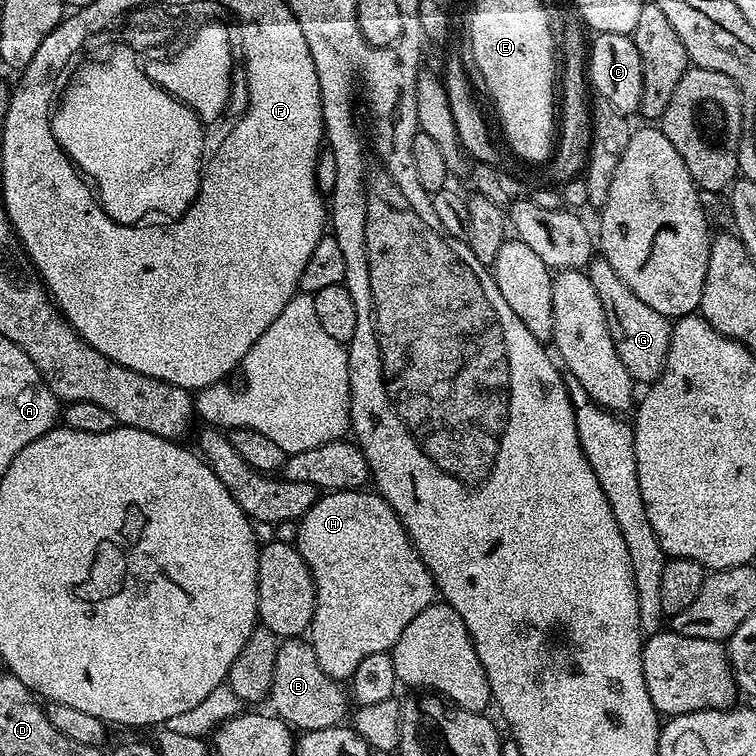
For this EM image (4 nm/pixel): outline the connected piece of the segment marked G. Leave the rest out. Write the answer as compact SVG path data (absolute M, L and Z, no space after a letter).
M603 258L588 261L586 271L590 282L594 282L594 290L598 290L598 298L602 298L602 310L606 314L606 326L610 330L610 338L614 342L614 350L618 350L618 358L622 358L622 366L631 374L633 381L647 386L657 380L664 371L664 363L668 357L668 347L672 337L672 324L669 317L658 314L630 286L618 278L614 266Z

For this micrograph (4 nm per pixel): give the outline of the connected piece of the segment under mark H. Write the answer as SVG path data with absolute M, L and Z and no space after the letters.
M349 490L347 492L328 492L321 495L314 502L314 506L310 506L310 510L305 516L300 517L298 527L294 532L295 546L302 554L316 587L316 613L312 615L310 643L314 654L318 658L318 666L322 666L322 670L326 670L326 674L330 674L332 680L348 682L351 681L354 670L358 670L358 666L362 663L362 658L370 658L370 654L382 654L396 645L402 630L406 630L406 626L410 626L410 622L414 622L414 618L418 618L418 614L422 614L422 610L426 610L434 603L438 596L438 589L432 580L430 570L424 565L420 555L417 554L416 547L412 544L412 539L406 534L398 514L394 514L391 506L375 490Z

